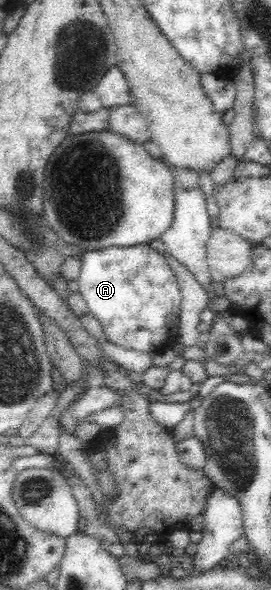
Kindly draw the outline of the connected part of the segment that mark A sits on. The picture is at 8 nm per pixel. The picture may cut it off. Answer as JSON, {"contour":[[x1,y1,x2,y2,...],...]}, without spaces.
{"contour":[[147,243,128,247,110,246,86,250,81,258,81,271,77,279,78,291,86,301,89,313,94,315,103,329,103,338,114,345,135,349,140,353,157,353,171,348,178,342,178,323,182,294,174,270,168,265,163,254]]}

